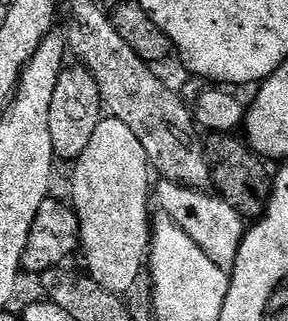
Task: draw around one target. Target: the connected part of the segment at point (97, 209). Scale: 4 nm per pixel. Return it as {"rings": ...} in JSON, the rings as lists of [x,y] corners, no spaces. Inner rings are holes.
{"rings":[[[102,117],[95,125],[95,134],[87,144],[87,149],[75,161],[73,171],[73,199],[71,206],[77,213],[81,230],[80,250],[85,250],[85,267],[89,278],[103,289],[124,296],[137,283],[141,271],[146,270],[151,246],[151,168],[147,153],[130,129],[112,117]]]}

